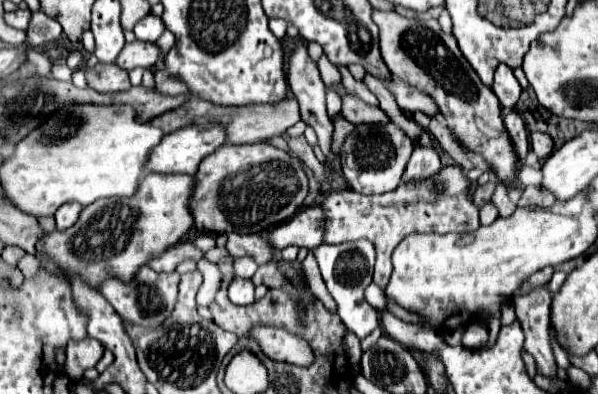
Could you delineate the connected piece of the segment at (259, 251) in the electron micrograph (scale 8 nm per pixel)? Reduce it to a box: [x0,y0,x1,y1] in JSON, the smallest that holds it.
[227,232,275,266]

